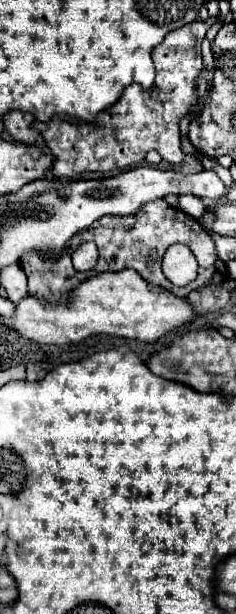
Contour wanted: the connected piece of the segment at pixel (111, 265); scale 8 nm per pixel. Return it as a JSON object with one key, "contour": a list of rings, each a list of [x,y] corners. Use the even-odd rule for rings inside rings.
{"contour":[[[156,200],[156,202],[148,202],[142,208],[138,208],[134,214],[128,216],[106,216],[98,222],[94,222],[92,228],[76,234],[72,240],[76,240],[78,244],[92,240],[98,246],[98,264],[92,268],[92,276],[102,274],[102,272],[118,272],[122,268],[134,268],[146,282],[156,284],[164,290],[170,290],[172,294],[178,294],[180,298],[186,298],[192,290],[212,284],[214,274],[216,274],[216,246],[210,238],[210,232],[202,228],[202,224],[198,220],[194,220],[192,216],[184,214],[182,210],[176,210],[172,206],[168,206],[164,200]],[[182,242],[186,244],[192,254],[198,260],[198,278],[184,288],[178,288],[174,284],[170,284],[160,268],[162,264],[162,256],[168,250],[168,246]]]}

